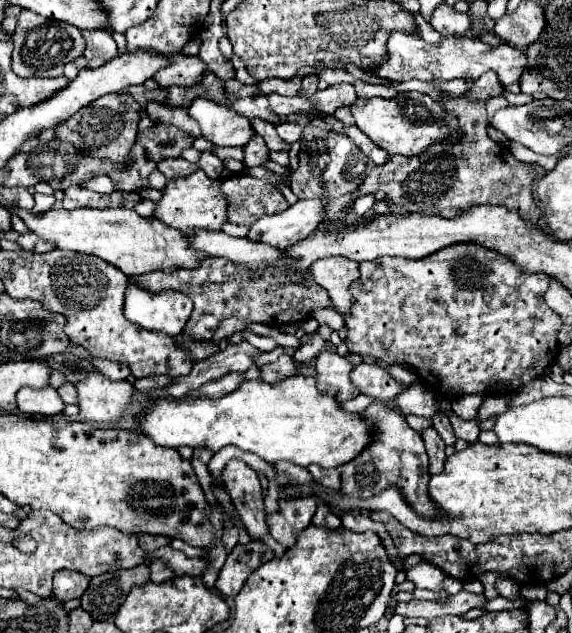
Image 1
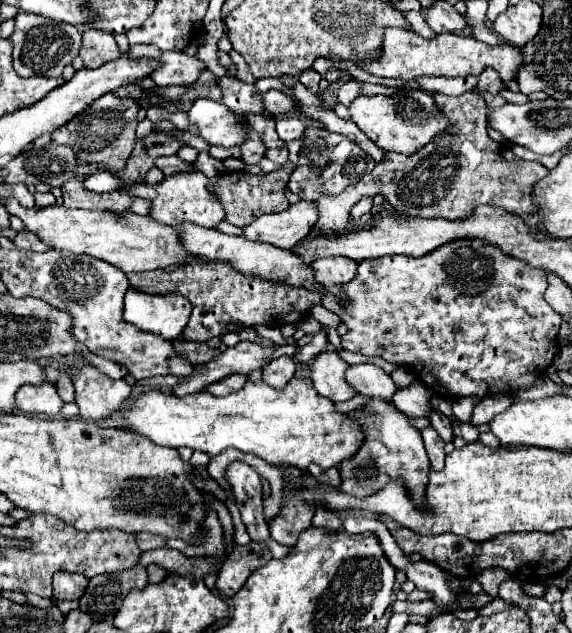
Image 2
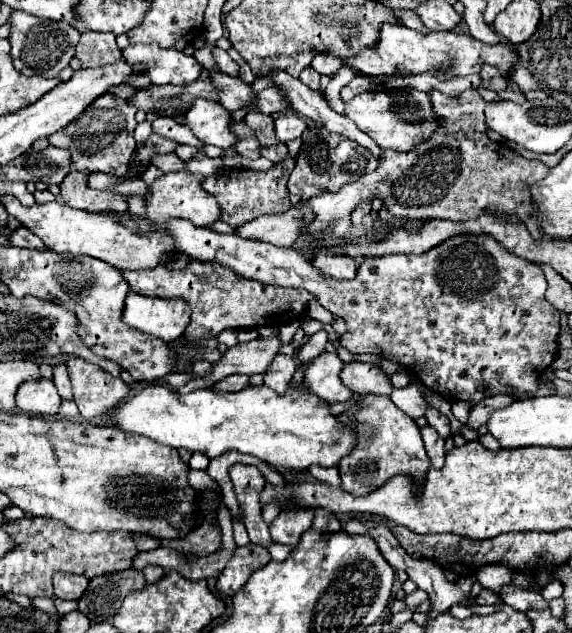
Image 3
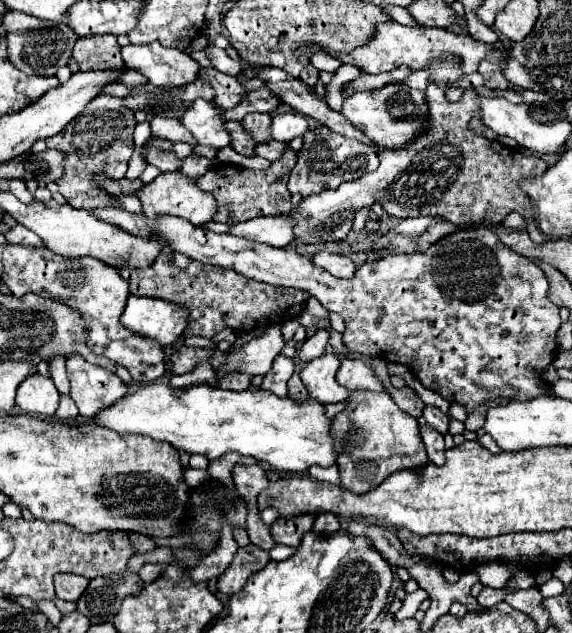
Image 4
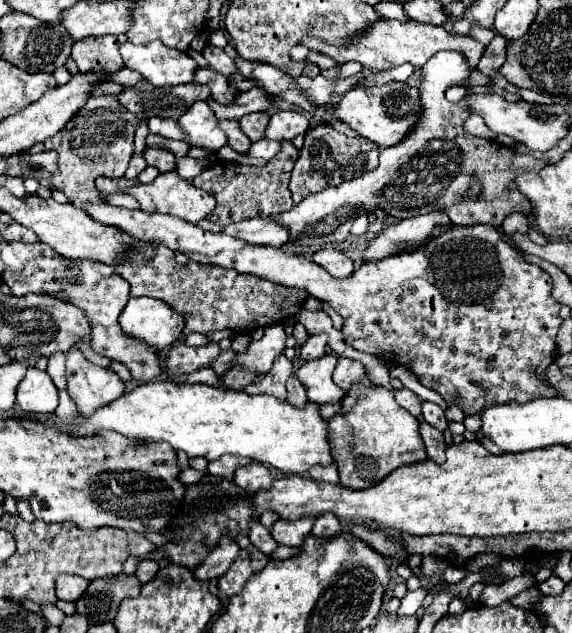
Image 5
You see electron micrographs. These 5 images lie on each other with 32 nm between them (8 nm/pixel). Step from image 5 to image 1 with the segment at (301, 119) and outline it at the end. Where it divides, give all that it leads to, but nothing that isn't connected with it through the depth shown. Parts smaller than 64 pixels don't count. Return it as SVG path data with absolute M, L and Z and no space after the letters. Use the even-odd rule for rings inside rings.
M284 122L278 126L278 136L284 142L298 142L300 134L302 134L302 124L298 122Z

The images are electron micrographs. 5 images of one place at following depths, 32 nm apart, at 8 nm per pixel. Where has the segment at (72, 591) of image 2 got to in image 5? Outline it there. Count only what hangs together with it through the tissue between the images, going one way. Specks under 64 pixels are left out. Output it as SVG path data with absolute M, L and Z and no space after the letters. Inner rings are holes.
M70 574L56 576L56 596L60 600L76 602L82 596L82 592L86 590L86 586L88 586L88 580L86 578L70 576Z

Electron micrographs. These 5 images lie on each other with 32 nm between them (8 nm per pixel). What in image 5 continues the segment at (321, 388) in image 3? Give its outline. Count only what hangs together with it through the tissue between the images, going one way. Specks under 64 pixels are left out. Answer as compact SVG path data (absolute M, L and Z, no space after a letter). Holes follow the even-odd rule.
M326 354L318 360L304 362L294 372L298 376L298 380L304 384L310 402L316 402L316 404L328 404L330 402L332 404L332 402L340 402L346 396L346 390L338 388L332 380L336 364L338 364L338 356Z

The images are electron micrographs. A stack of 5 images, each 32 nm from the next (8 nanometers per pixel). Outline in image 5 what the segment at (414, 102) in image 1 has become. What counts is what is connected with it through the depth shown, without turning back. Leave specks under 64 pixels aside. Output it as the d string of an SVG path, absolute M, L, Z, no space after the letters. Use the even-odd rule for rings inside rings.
M390 82L376 88L354 88L342 96L338 108L328 106L328 112L336 112L340 120L348 122L350 128L362 132L364 138L376 142L380 148L390 148L400 144L416 128L422 106L418 88L410 88L406 82Z

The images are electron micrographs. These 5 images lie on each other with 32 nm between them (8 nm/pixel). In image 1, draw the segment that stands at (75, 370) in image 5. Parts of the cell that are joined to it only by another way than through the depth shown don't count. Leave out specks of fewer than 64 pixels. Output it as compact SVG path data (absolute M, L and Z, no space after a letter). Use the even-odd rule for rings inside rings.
M100 372L84 374L84 380L76 384L80 418L90 422L116 424L124 418L134 386L130 382L112 382Z

